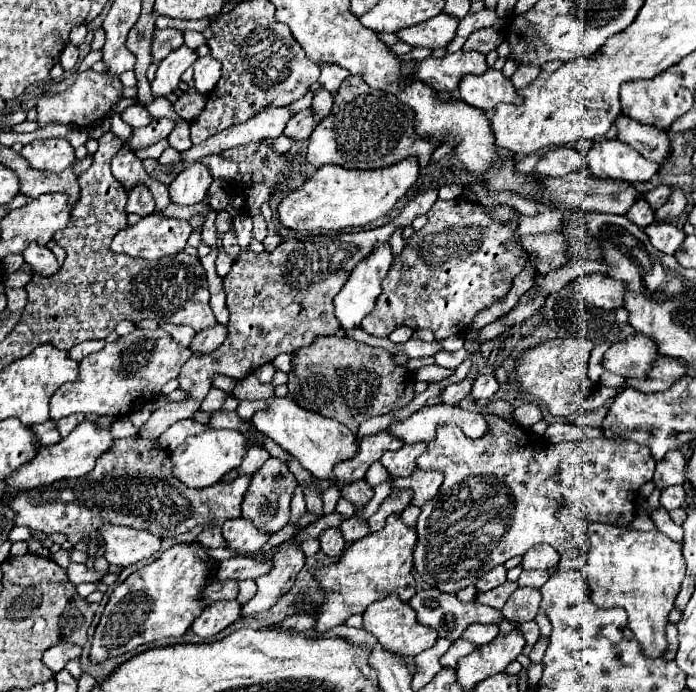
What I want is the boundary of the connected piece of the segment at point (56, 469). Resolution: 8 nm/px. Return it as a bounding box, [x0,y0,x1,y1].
[6,419,114,493]

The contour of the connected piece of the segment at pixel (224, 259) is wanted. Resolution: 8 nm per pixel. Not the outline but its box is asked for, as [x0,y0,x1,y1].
[216,247,234,277]

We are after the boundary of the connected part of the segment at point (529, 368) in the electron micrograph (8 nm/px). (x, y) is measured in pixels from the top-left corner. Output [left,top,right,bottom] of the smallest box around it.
[516,339,598,419]

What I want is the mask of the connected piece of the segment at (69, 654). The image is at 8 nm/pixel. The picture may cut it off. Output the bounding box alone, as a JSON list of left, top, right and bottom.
[42,643,82,673]

